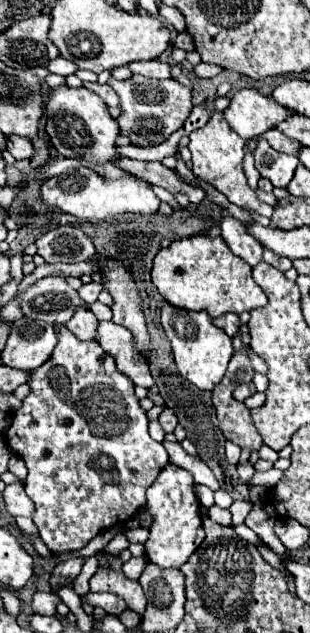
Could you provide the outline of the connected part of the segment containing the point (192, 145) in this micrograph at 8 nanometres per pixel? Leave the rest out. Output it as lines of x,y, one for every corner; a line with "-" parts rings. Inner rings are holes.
213,110
211,118
207,120
207,124
199,130
193,130
189,134
191,142
189,142
189,150
193,154
193,168
191,172
203,180
203,182
209,182
213,188
217,188
231,204
237,204
239,208
243,210
249,210
249,212
255,212
255,214
261,214
261,216
271,216
273,214
273,206
269,204
263,204
255,192
249,188
247,184
247,178
243,174
243,146
245,146
245,140
241,136
237,136
229,124
225,122
223,118
223,112
221,110

